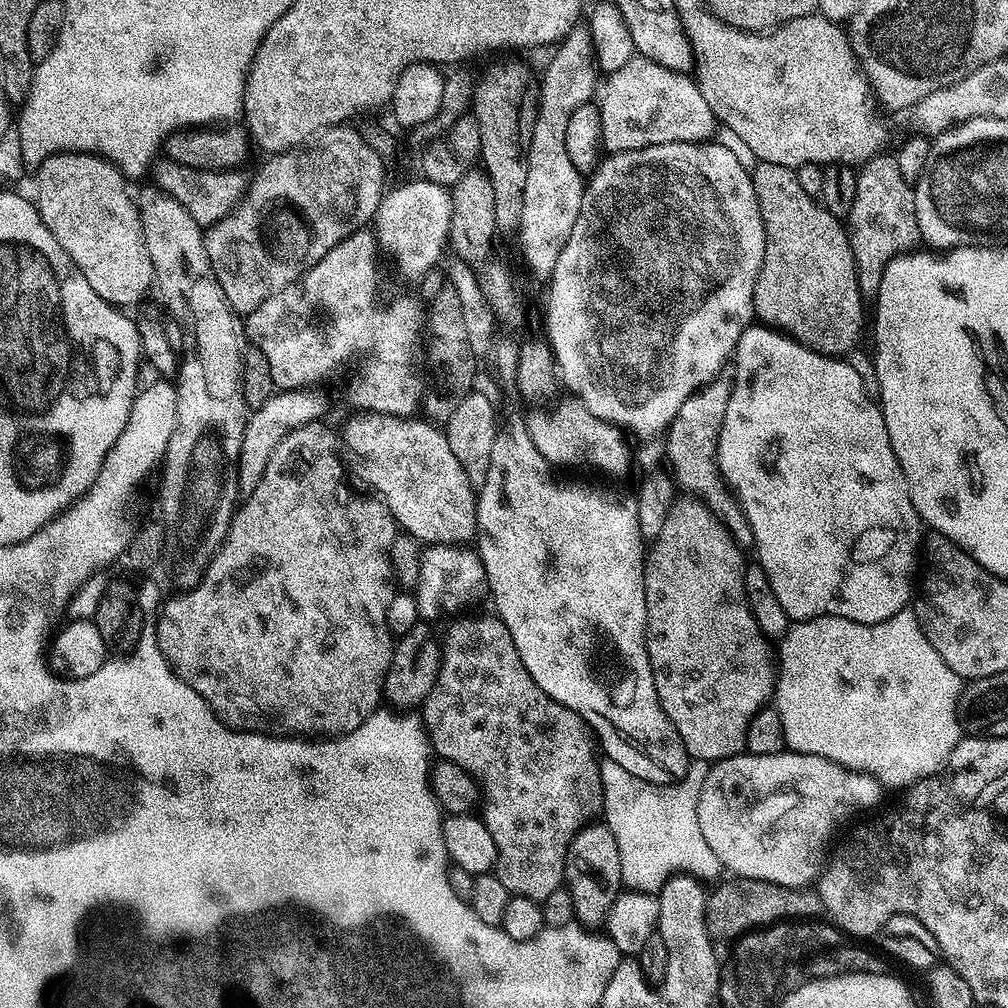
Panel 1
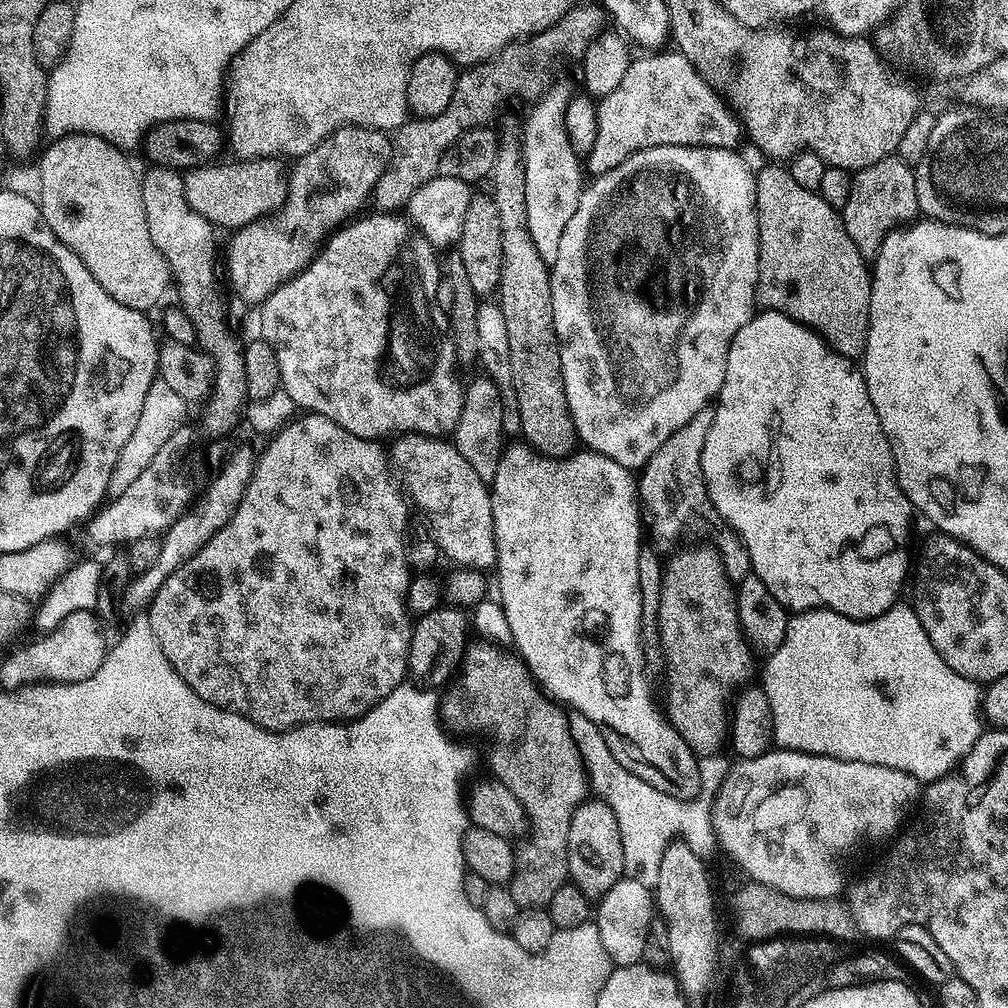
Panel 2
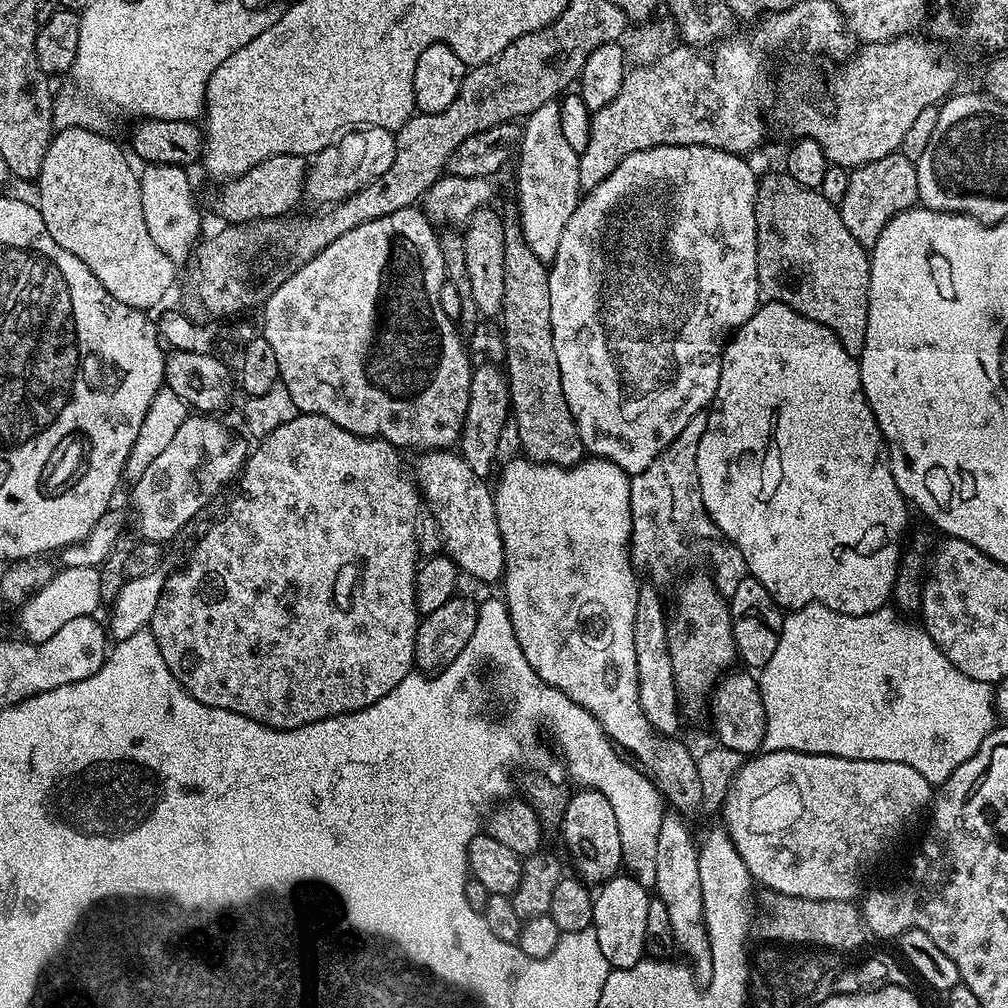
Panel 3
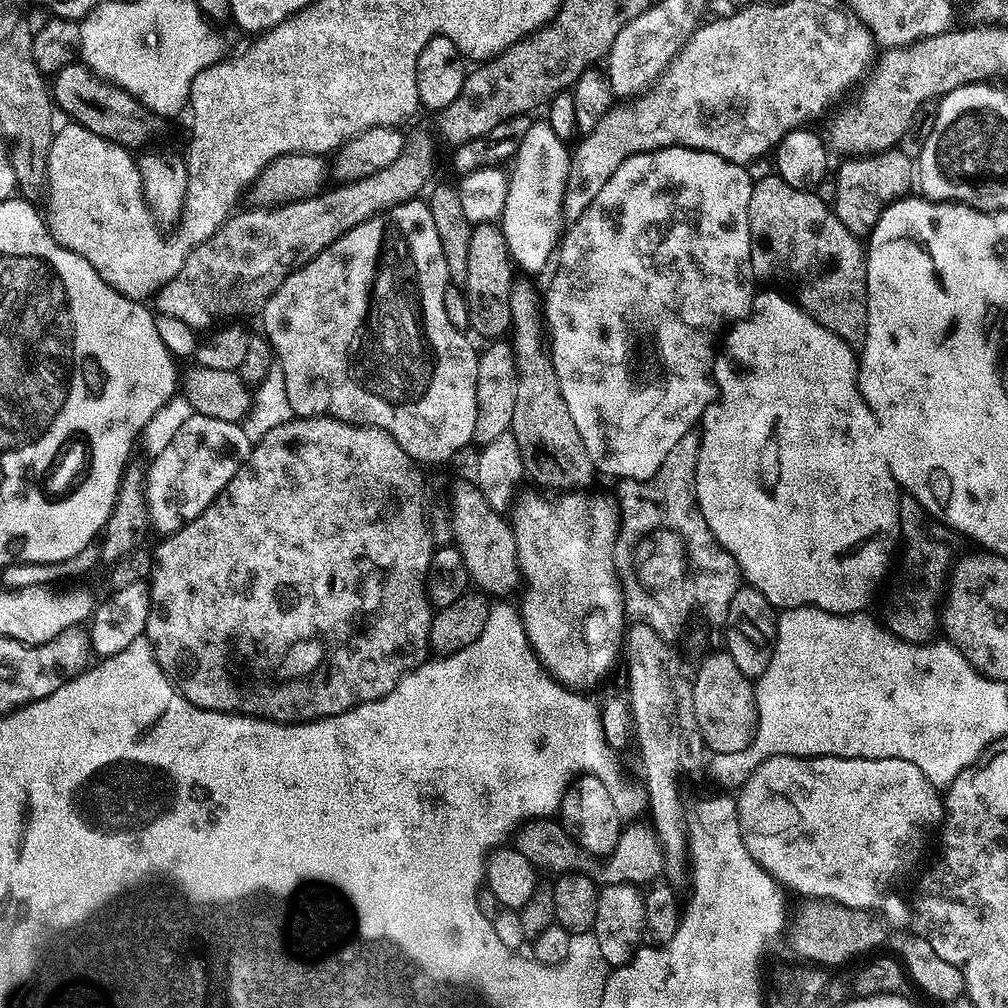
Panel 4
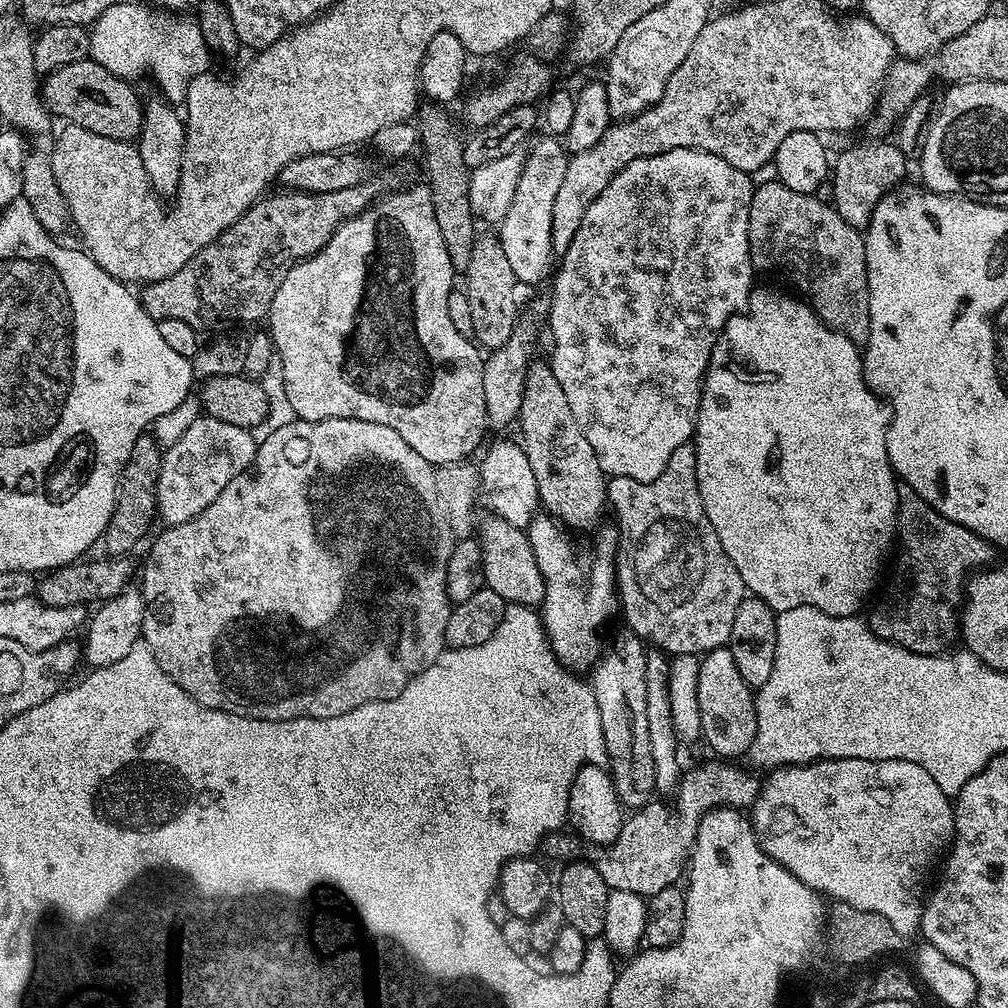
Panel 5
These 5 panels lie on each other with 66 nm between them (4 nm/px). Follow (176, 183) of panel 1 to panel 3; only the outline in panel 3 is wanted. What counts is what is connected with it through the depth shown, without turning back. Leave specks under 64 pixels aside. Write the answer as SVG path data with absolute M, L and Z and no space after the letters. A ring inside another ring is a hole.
M275 156L258 162L240 176L219 185L216 212L228 224L246 224L284 218L301 198L304 191L306 160L303 156Z

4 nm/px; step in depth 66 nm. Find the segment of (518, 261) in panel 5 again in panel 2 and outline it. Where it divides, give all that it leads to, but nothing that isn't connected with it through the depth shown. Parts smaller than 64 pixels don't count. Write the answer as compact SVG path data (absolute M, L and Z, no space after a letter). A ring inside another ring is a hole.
M566 81L549 83L544 95L531 105L528 117L522 123L522 143L524 146L526 170L526 214L530 234L538 246L538 254L543 260L554 261L558 258L558 242L562 242L562 230L566 230L566 222L570 222L574 210L578 210L578 198L586 187L586 180L580 177L582 172L581 157L576 155L570 146L570 138L566 134L566 106L571 102L574 89Z

